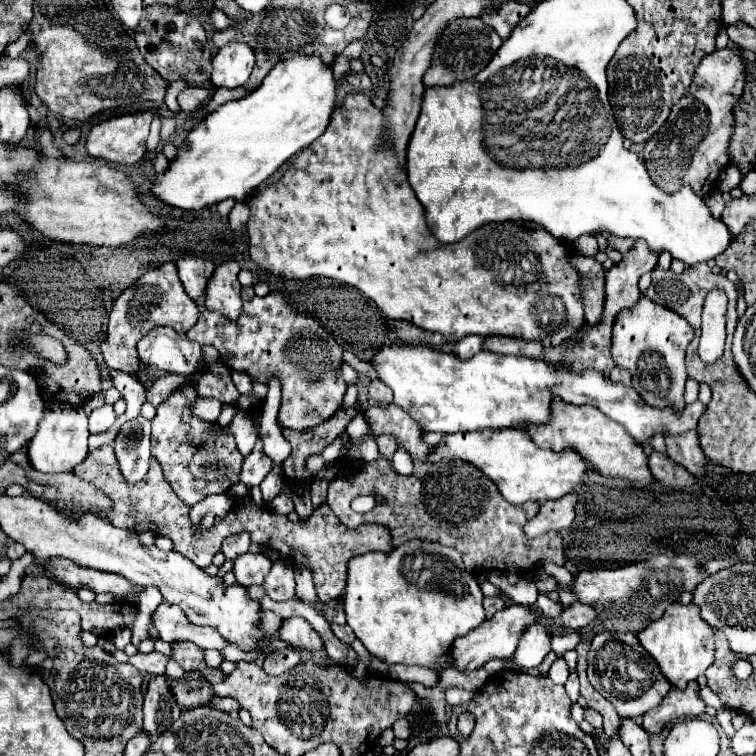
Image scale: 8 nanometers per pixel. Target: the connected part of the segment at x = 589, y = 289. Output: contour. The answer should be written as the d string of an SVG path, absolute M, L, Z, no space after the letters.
M573 253L571 265L579 269L583 277L583 307L585 307L585 321L589 327L595 327L601 321L603 315L603 303L605 303L605 271L603 265L595 257L585 257Z

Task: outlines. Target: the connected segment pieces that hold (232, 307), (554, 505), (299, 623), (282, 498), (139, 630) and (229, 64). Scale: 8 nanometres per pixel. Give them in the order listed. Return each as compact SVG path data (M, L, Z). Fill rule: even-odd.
M225 261L225 263L221 263L215 269L213 277L209 279L209 283L205 287L205 307L209 311L217 311L217 313L225 315L231 321L235 321L239 317L239 313L241 313L241 283L237 281L239 269L241 267L239 267L237 261Z
M571 493L561 499L541 503L539 513L531 521L527 521L527 525L523 527L523 533L529 539L533 539L547 531L561 531L569 527L575 519L575 503L577 503L577 497Z
M287 617L281 621L279 627L279 637L289 641L291 645L311 651L313 653L313 661L323 665L327 659L327 651L321 643L321 637L317 635L317 631L309 625L309 621L305 621L303 617Z
M280 493L268 502L268 508L279 515L287 515L294 510L294 504L287 495Z
M137 617L133 625L133 639L131 639L133 645L139 645L143 639L149 637L149 619L151 617Z
M229 43L213 57L211 83L215 87L241 87L253 69L253 51L245 43Z

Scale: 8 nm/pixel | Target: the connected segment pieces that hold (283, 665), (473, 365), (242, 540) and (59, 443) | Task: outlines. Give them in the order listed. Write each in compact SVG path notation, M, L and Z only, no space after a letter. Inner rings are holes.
M277 649L275 653L269 653L269 657L263 661L263 669L269 675L281 675L289 669L293 669L299 663L299 653L293 649Z
M389 345L373 355L379 379L393 391L393 403L407 411L423 431L457 433L477 429L507 429L545 425L551 417L555 397L571 405L593 405L607 417L621 423L637 443L647 443L655 433L685 433L695 429L705 411L701 401L685 405L681 415L673 407L655 409L627 385L613 383L595 369L569 371L543 359L527 359L521 355L477 353L469 361L461 361L451 353L441 353L425 345Z
M237 533L237 535L229 535L225 541L223 541L223 547L221 551L225 553L227 559L235 559L239 555L245 555L249 551L249 545L251 545L251 537L249 533Z
M51 401L45 407L43 419L37 425L35 437L27 445L27 457L33 469L41 473L67 473L73 471L83 459L87 459L87 415L81 405L65 405Z

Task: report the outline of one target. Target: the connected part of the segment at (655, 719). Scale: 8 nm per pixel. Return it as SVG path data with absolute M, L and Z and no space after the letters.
M691 681L687 689L671 689L667 697L661 701L659 707L651 709L643 715L643 729L649 735L657 735L663 725L675 721L675 719L687 719L687 717L699 717L705 713L705 703L699 697L699 685L697 681Z

